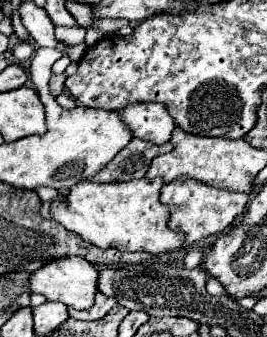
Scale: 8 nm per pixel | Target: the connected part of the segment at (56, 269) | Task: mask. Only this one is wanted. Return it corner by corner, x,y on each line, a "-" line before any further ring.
59,257
59,259
45,263
35,273
29,275
29,289
31,293
45,295
47,301
59,301
73,309
89,309
97,293
97,269
85,259

